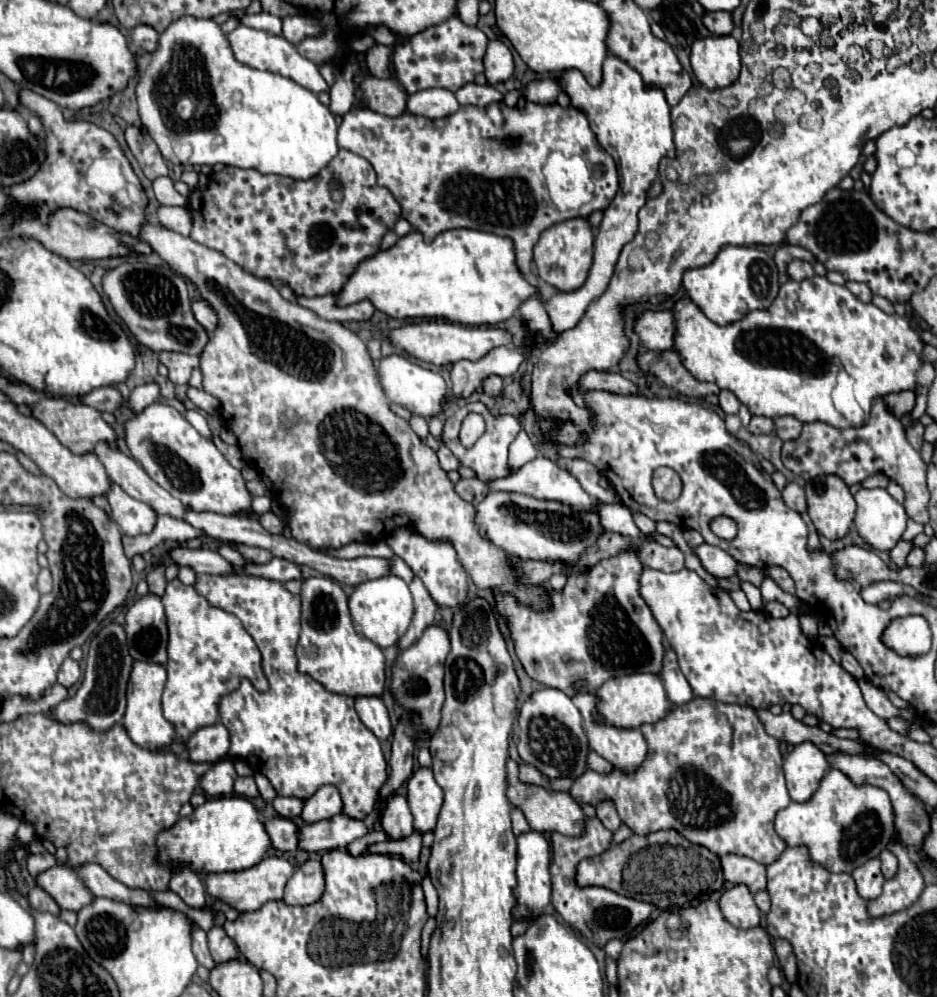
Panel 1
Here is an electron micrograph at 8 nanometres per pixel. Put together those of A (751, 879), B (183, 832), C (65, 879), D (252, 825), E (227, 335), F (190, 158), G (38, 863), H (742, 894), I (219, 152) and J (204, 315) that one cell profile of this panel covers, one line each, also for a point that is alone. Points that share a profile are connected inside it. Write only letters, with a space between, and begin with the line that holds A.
A
B D
C
E
F I
G
H
J

